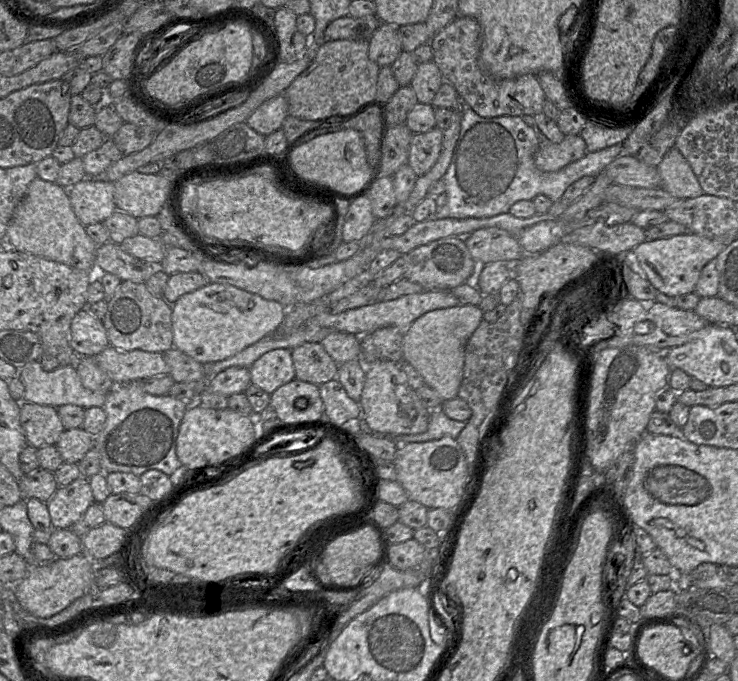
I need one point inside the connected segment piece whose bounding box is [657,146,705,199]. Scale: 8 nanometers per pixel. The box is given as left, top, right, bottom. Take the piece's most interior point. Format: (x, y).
(677, 177)

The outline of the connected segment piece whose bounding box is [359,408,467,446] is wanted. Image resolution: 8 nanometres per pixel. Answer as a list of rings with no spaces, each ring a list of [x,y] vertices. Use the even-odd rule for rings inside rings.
[[[438,408],[430,409],[428,427],[425,432],[419,434],[382,434],[372,430],[365,420],[361,420],[359,423],[363,433],[377,438],[388,437],[389,439],[392,439],[398,446],[400,444],[406,444],[409,442],[436,440],[444,436],[450,436],[451,438],[456,439],[461,430],[465,427],[467,421],[456,421],[450,419],[443,413],[441,408]]]

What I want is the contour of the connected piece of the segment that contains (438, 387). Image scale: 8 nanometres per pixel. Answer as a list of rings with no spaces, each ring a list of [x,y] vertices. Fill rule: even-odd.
[[[459,304],[429,311],[414,320],[402,338],[403,361],[411,364],[442,401],[457,396],[463,377],[465,345],[483,319],[479,306]]]

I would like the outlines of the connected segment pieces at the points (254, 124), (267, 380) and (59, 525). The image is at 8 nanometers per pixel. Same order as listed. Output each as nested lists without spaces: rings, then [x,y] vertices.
[[[283,94],[263,102],[245,121],[257,133],[268,136],[272,132],[281,129],[283,120],[288,116],[288,102]]]
[[[276,348],[261,355],[250,367],[250,381],[268,394],[295,378],[291,349]]]
[[[85,477],[58,487],[46,502],[54,529],[70,528],[94,502],[92,489]]]

